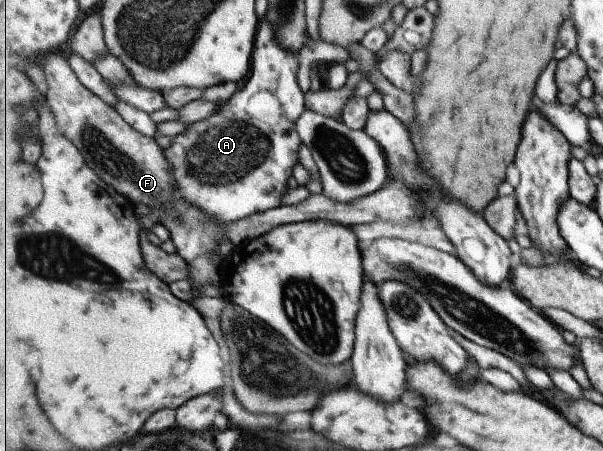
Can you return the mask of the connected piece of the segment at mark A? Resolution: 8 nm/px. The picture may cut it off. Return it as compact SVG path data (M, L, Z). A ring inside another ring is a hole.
M264 16L263 25L259 27L258 42L255 43L251 75L245 87L223 103L215 115L190 123L185 133L171 137L172 143L164 148L163 155L171 163L179 193L189 205L199 207L225 225L281 206L289 189L287 183L293 176L295 165L299 163L299 149L304 144L298 132L299 118L307 110L306 92L299 85L300 67L300 55L293 55L279 45L271 21Z

